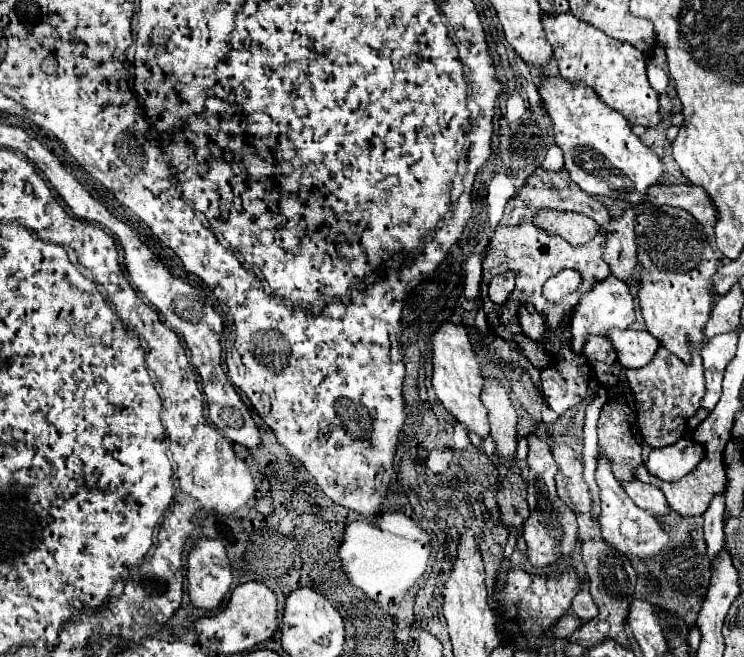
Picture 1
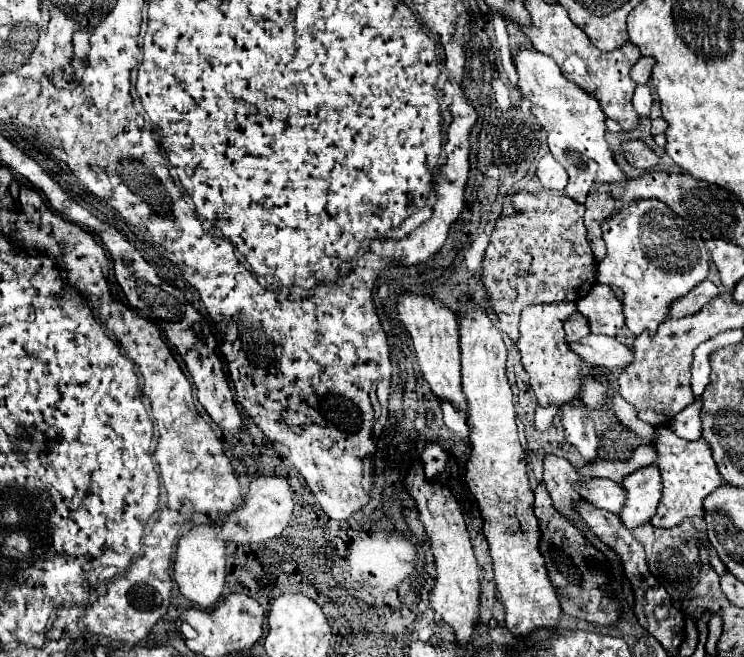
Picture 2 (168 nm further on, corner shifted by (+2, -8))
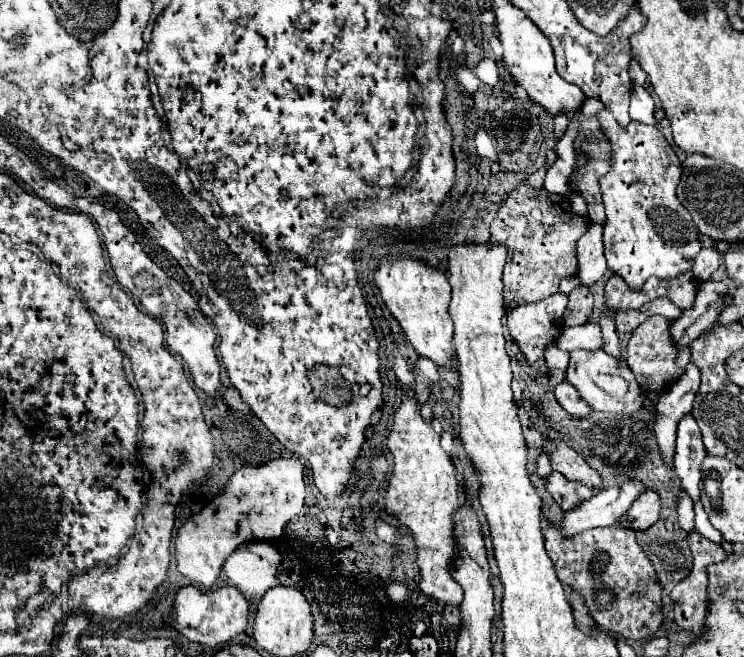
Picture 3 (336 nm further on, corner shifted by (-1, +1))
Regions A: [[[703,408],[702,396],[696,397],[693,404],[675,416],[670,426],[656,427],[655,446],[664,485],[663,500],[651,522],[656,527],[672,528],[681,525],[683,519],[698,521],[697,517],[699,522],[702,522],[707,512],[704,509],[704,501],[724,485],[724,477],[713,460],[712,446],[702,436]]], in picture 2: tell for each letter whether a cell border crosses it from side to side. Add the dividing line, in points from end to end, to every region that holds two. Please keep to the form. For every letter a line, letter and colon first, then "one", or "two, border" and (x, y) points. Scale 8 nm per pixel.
A: two, border (670, 426), (678, 436), (687, 440), (695, 440), (701, 436)

